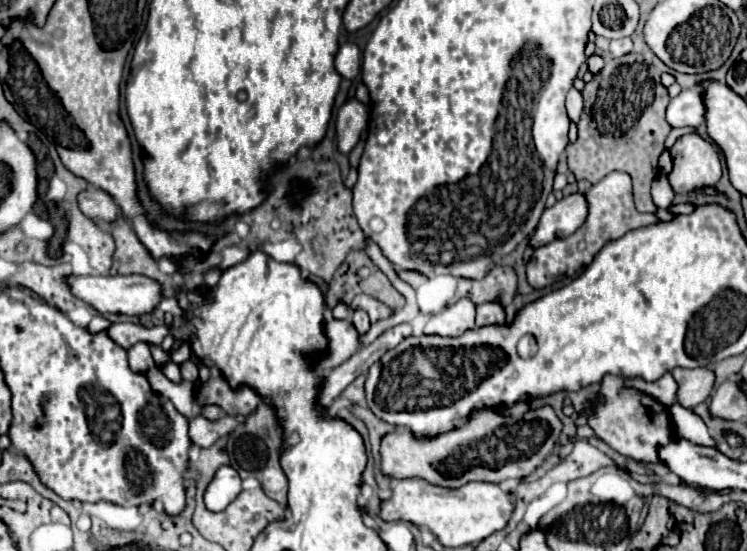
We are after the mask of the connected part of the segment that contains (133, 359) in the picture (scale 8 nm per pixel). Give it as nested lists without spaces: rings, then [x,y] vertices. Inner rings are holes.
[[[144,341],[134,343],[128,349],[128,363],[130,363],[132,371],[136,371],[136,373],[146,373],[148,369],[152,369],[154,367],[154,359],[150,355],[148,343],[144,343]]]

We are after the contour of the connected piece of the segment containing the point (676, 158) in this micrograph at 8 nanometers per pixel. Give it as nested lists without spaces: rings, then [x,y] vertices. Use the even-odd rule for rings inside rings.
[[[698,133],[682,135],[670,149],[674,167],[668,175],[676,193],[686,195],[698,187],[712,187],[722,177],[722,163],[716,147]]]

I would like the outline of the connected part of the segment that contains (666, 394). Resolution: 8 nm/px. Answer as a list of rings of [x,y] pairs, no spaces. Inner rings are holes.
[[[664,373],[660,379],[656,381],[644,381],[642,377],[634,377],[632,381],[628,381],[628,385],[648,393],[650,397],[654,397],[656,401],[660,401],[662,405],[670,407],[676,401],[676,379],[672,377],[672,373]]]

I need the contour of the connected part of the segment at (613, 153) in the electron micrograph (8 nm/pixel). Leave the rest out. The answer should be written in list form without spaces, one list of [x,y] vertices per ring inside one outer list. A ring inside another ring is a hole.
[[[638,53],[608,61],[582,91],[584,113],[578,123],[578,141],[566,147],[568,165],[578,181],[586,179],[594,185],[612,171],[626,171],[634,183],[636,209],[642,213],[656,211],[650,185],[658,175],[658,157],[672,129],[664,117],[670,95],[660,83],[662,71],[666,67],[658,59],[646,61]]]

